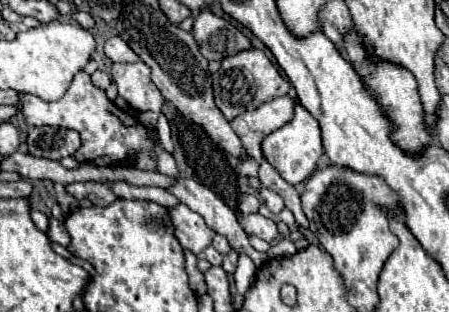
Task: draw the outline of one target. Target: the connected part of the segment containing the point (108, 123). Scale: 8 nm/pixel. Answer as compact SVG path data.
M81 71L81 75L75 75L71 87L67 93L57 99L57 101L41 101L35 95L21 95L21 113L29 125L41 127L41 125L51 125L51 127L65 127L65 129L77 129L81 135L81 149L77 151L79 161L87 161L93 165L117 165L125 161L129 155L135 157L135 165L139 169L155 171L157 165L149 157L149 147L151 139L155 137L153 129L143 127L135 117L129 113L121 111L115 103L107 99L107 95L97 89L91 83L91 77Z

